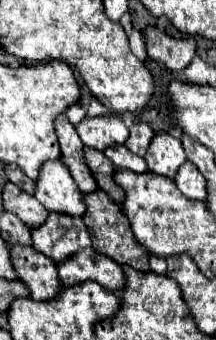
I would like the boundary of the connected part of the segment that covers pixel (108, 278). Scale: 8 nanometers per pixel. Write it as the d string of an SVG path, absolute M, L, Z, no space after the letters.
M86 251L58 265L58 273L64 285L96 281L104 289L110 289L110 291L124 289L124 271L118 263L114 263L112 259L106 259L104 255L96 255L96 253L88 253L88 257L82 257L84 253Z

